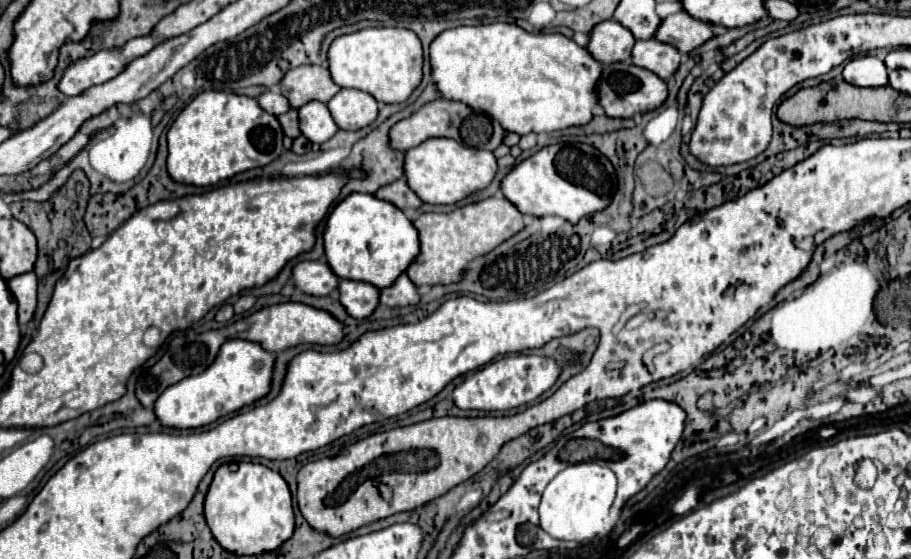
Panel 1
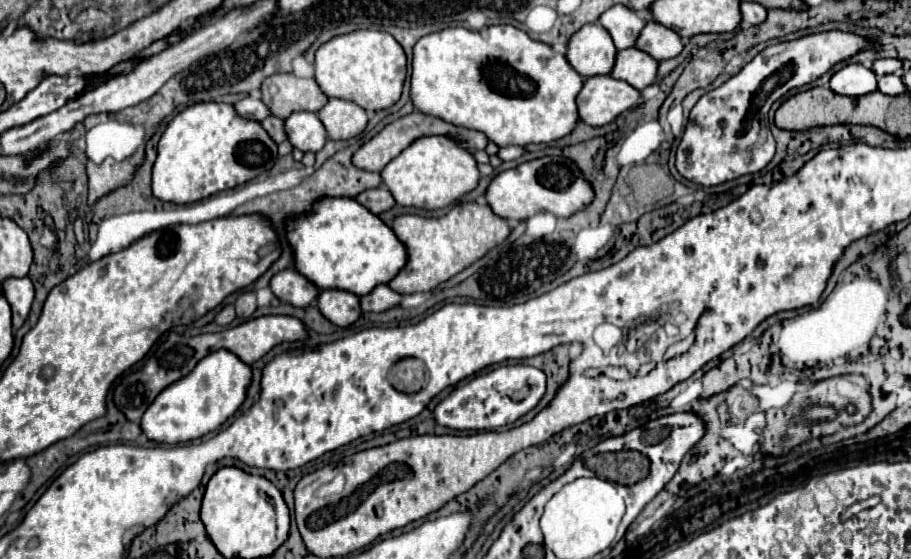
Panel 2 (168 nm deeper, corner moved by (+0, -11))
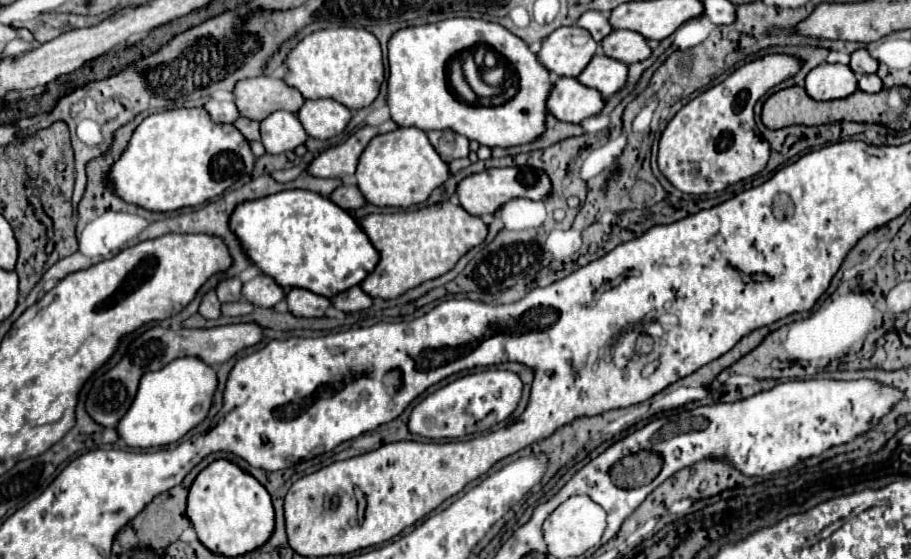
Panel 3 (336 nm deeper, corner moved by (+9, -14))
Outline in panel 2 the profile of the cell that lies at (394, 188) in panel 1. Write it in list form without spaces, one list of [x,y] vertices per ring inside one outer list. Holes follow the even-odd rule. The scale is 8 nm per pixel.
[[[386,186],[364,190],[364,192],[360,192],[360,196],[356,196],[356,200],[358,200],[364,208],[368,208],[370,212],[374,212],[374,214],[380,214],[380,212],[390,210],[392,206],[396,206],[396,202],[394,202],[394,198],[390,196],[390,192],[388,192]]]

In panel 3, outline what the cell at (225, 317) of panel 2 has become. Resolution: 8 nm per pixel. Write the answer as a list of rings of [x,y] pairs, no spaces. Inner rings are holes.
[[[215,291],[205,293],[203,303],[201,303],[201,307],[199,307],[199,313],[201,313],[205,319],[219,319],[219,317],[221,317],[221,303],[219,303]]]

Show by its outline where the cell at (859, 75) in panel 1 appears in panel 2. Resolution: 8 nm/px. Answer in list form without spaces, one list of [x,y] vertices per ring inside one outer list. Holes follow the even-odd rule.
[[[848,64],[842,70],[834,72],[830,78],[830,90],[842,96],[864,96],[876,88],[876,74],[862,64]]]

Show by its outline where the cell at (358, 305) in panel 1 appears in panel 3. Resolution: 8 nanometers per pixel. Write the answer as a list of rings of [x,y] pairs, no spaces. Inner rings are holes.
[[[291,289],[287,293],[289,311],[297,317],[323,317],[325,311],[331,307],[331,299],[323,295],[315,295],[307,289]]]

